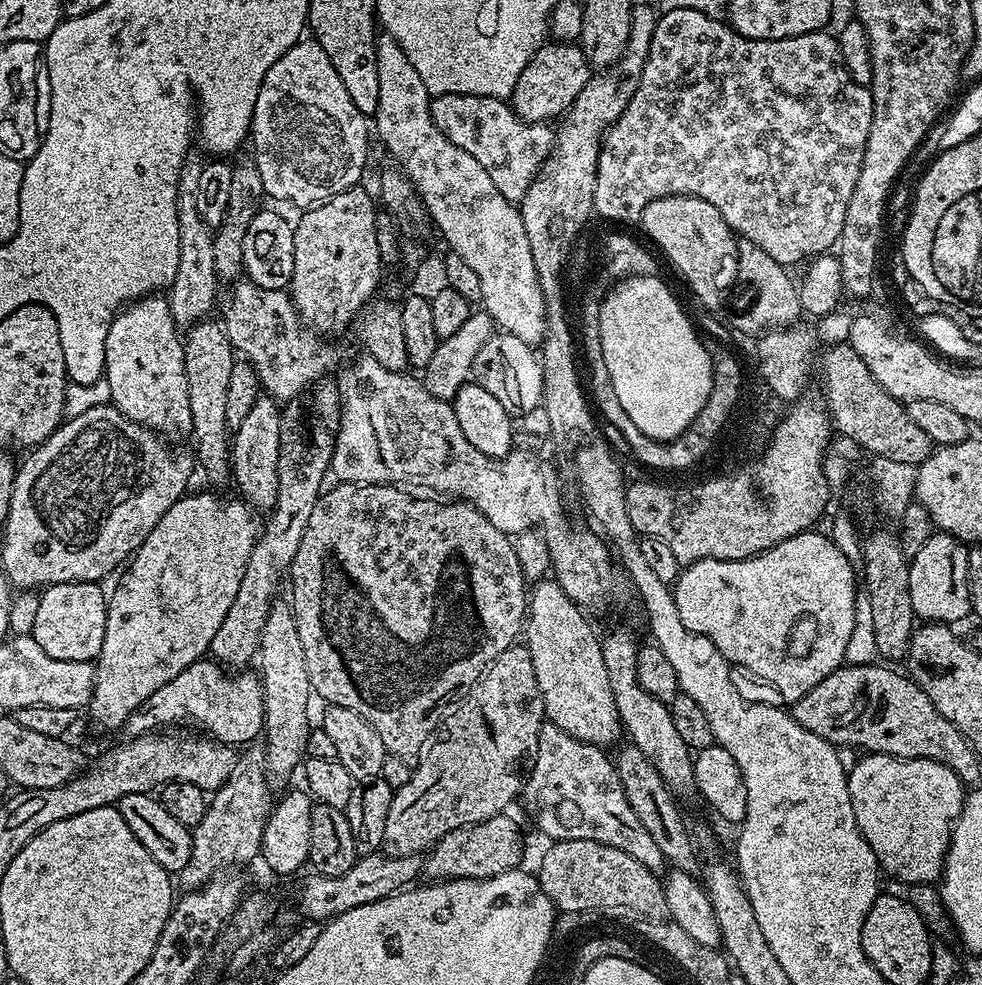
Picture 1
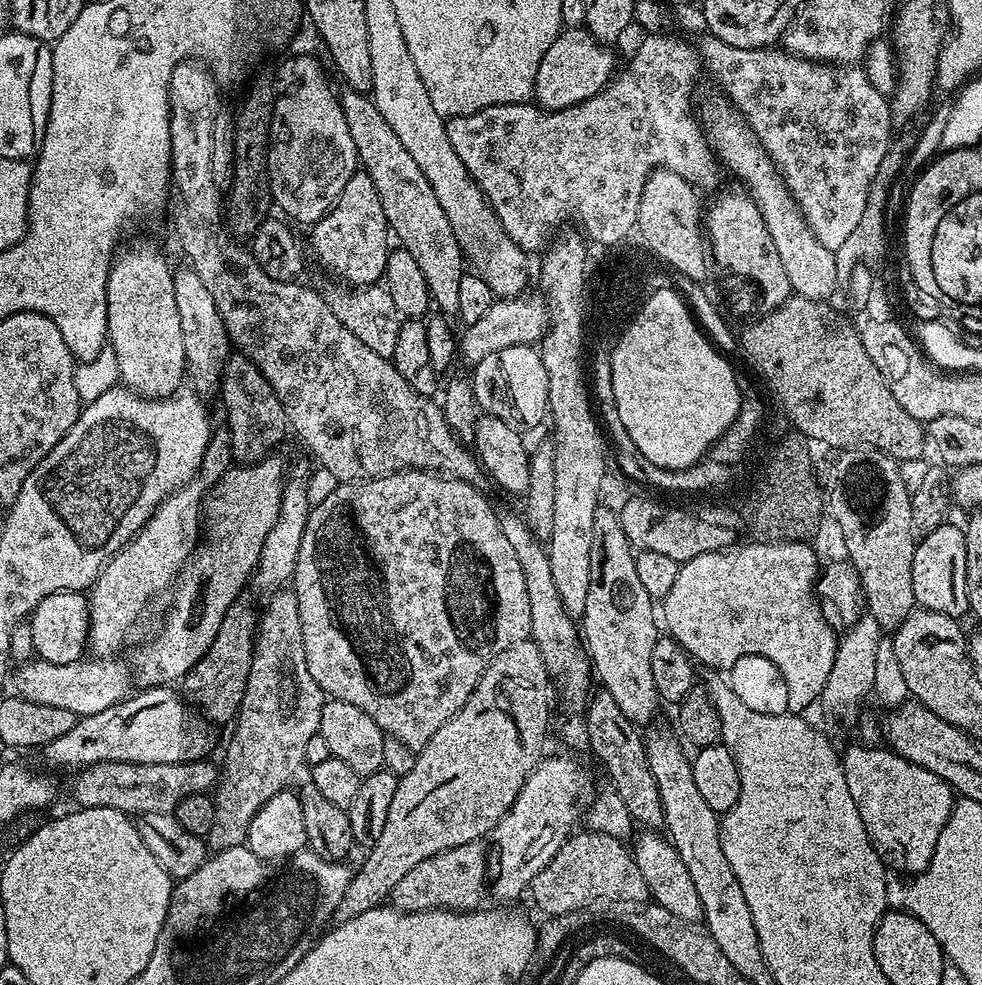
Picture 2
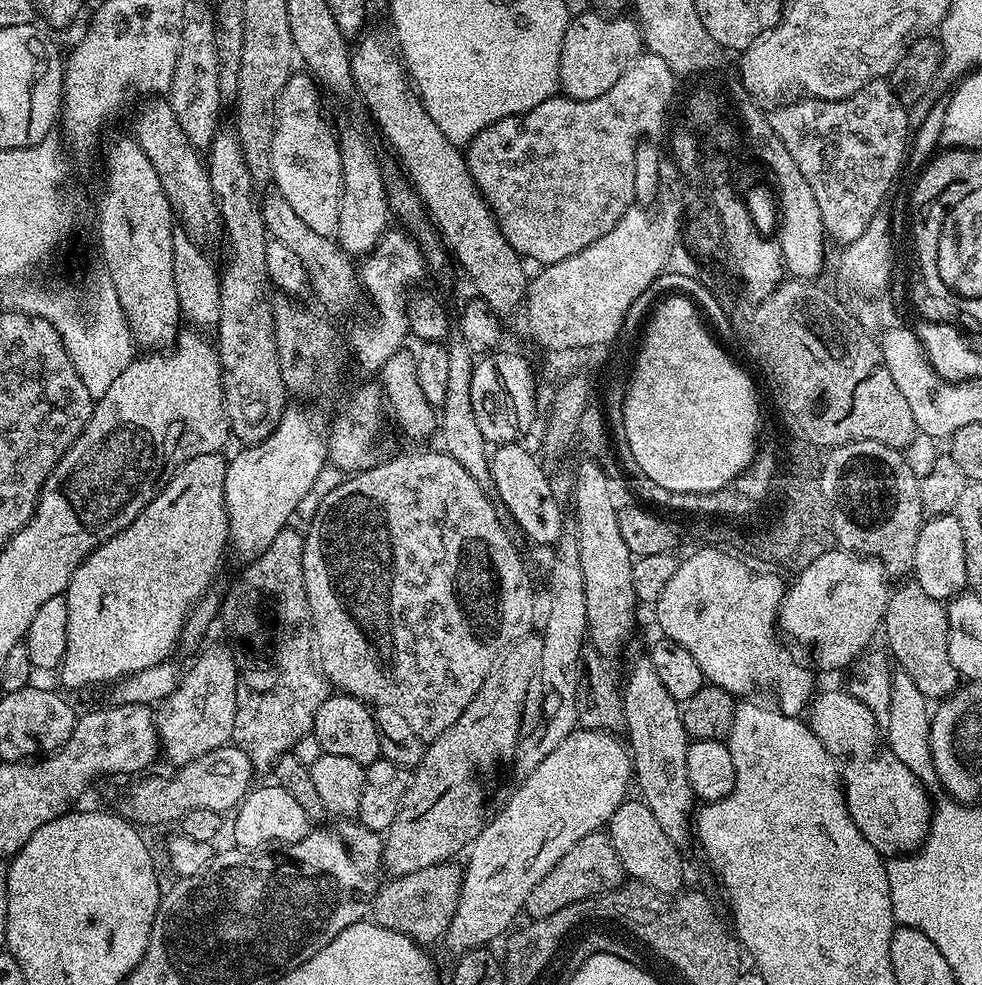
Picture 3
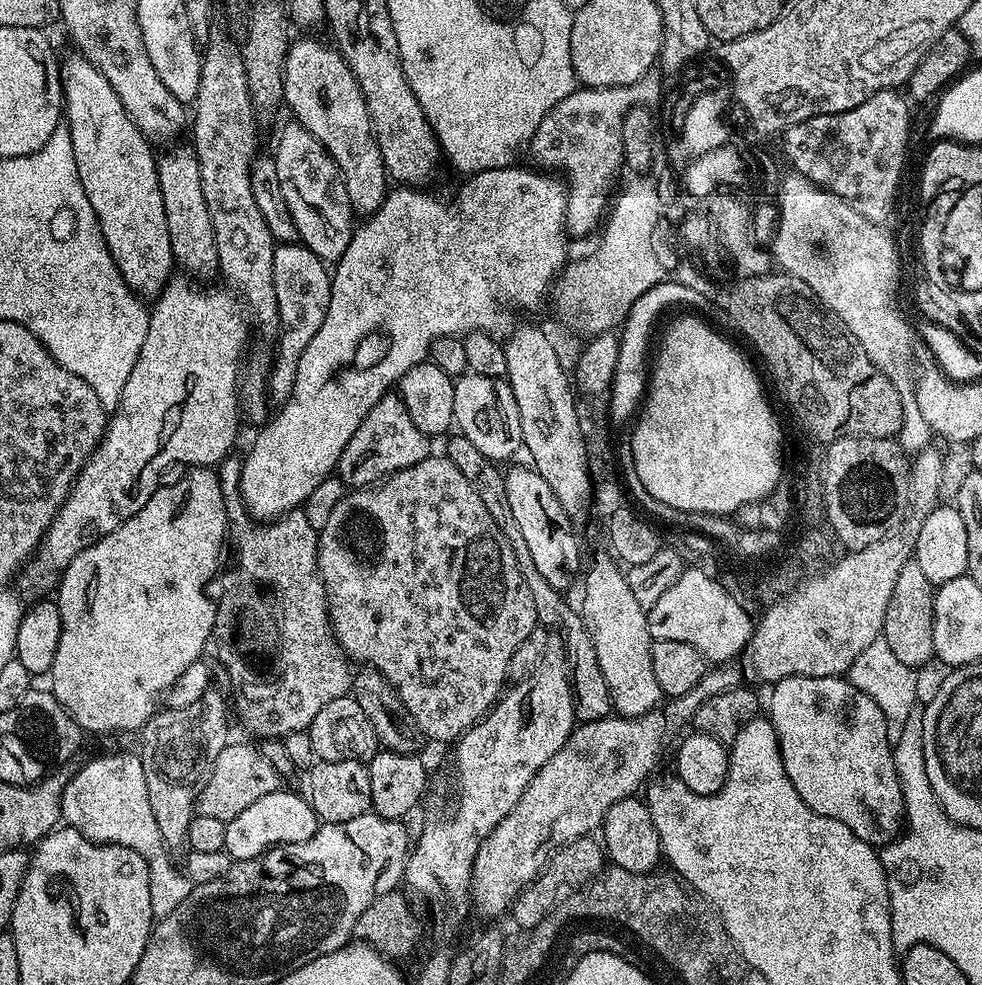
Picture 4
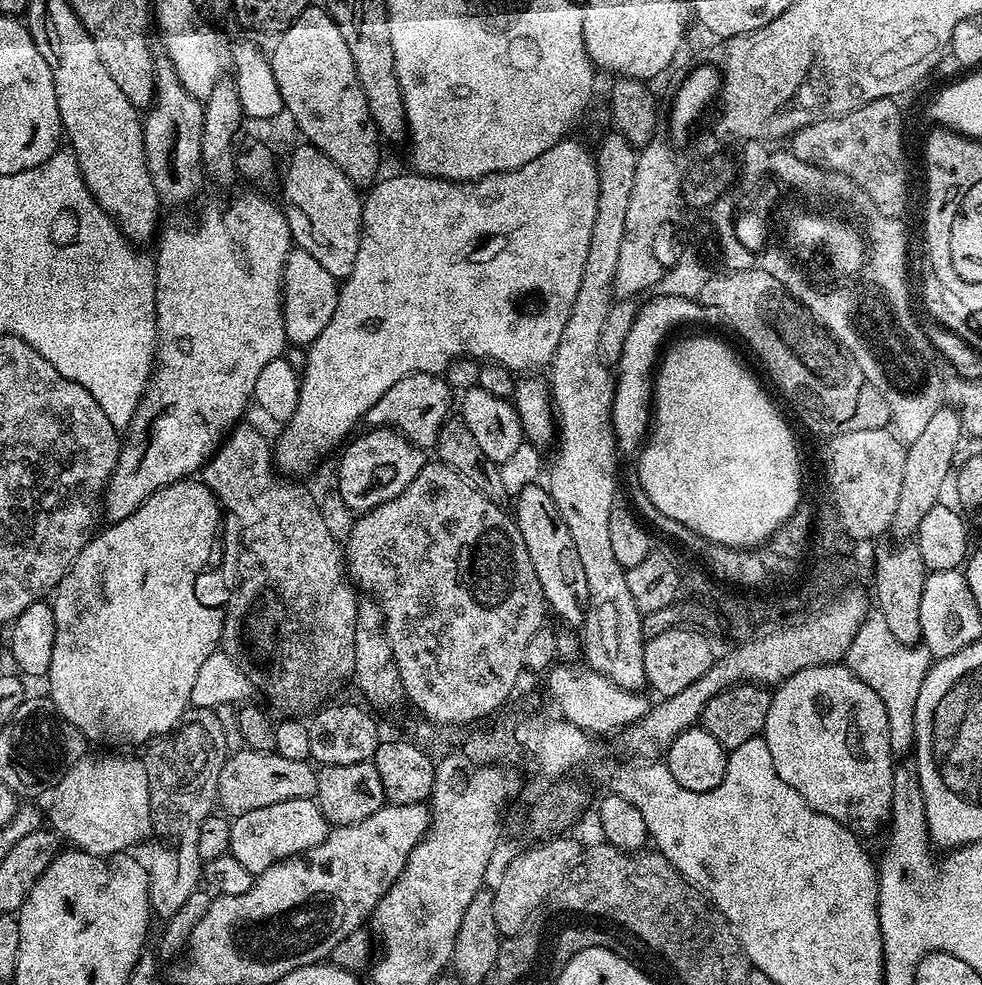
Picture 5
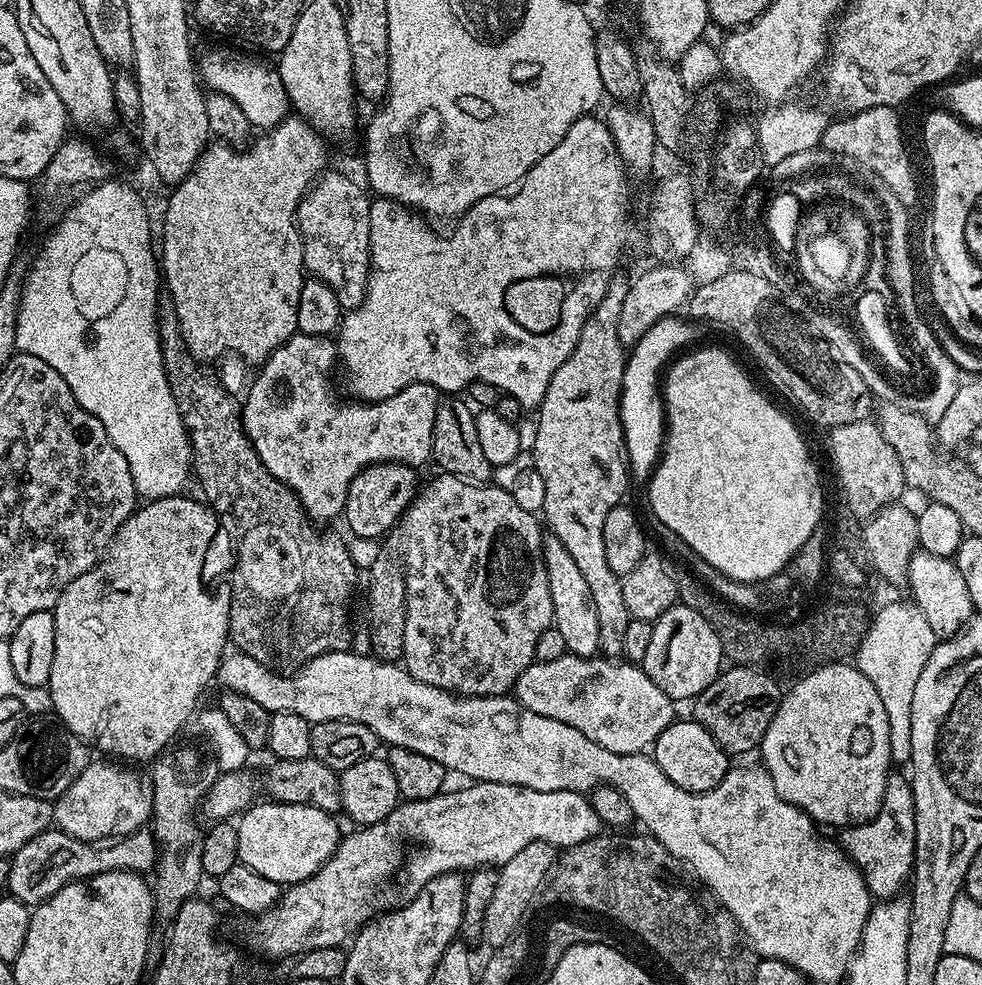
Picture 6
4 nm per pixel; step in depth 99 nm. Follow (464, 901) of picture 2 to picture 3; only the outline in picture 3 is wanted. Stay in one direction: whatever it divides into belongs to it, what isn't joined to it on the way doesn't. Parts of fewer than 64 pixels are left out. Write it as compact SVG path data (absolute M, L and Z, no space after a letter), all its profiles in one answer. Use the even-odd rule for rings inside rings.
M456 862L426 866L426 870L414 870L414 874L389 879L381 883L372 901L371 915L375 923L381 924L383 928L398 930L417 944L429 946L428 944L434 943L435 940L437 943L448 931L450 922L458 910L463 881L464 873L461 865Z

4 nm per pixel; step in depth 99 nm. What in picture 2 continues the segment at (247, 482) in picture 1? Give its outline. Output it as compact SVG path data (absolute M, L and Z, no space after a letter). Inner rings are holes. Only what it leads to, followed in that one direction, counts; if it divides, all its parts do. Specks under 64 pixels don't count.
M239 354L229 355L224 363L224 373L220 375L218 396L224 399L224 408L228 411L226 427L232 435L232 454L241 465L254 464L276 450L286 433L282 402L278 402L278 394L274 394L262 370L258 370L250 358Z

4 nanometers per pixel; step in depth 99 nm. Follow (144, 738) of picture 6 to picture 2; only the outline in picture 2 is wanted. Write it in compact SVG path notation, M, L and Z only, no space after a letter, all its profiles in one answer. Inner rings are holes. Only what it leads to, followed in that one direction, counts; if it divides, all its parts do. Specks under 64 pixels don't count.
M226 426L213 427L212 437L208 439L206 454L202 454L200 469L195 476L188 480L177 492L168 493L168 497L156 507L154 514L142 526L142 530L126 546L122 546L108 560L108 564L92 583L88 598L88 647L87 651L96 658L112 658L117 655L123 646L124 639L132 632L136 619L148 608L148 603L155 596L160 596L164 591L173 587L174 581L179 577L182 569L187 565L190 557L198 547L202 536L202 505L204 495L226 474L226 470L234 467L232 454L232 435Z

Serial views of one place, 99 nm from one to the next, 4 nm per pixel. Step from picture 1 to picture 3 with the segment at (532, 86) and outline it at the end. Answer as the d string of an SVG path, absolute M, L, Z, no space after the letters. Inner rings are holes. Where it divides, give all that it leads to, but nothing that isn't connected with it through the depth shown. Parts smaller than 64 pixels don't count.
M589 10L571 17L560 55L559 91L572 100L589 100L606 94L642 52L642 33L635 19L624 14Z

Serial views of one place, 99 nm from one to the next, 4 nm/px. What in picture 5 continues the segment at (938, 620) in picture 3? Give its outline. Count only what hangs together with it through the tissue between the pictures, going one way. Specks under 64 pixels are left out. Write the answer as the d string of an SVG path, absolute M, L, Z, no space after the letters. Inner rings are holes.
M904 542L901 548L884 548L875 553L874 604L880 607L879 615L884 618L898 641L915 645L920 640L919 610L922 602L922 586L929 569L922 562L920 548L914 542Z

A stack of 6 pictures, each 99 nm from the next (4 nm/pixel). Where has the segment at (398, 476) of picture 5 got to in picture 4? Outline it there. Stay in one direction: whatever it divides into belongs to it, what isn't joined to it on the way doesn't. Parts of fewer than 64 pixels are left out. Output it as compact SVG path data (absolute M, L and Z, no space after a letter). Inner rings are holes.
M386 395L374 402L370 414L362 418L362 426L358 426L350 442L346 442L346 450L340 455L338 477L342 483L348 484L344 486L349 489L371 488L433 455L432 444L430 437L414 426L414 418L410 418L410 410L406 410L400 395Z

